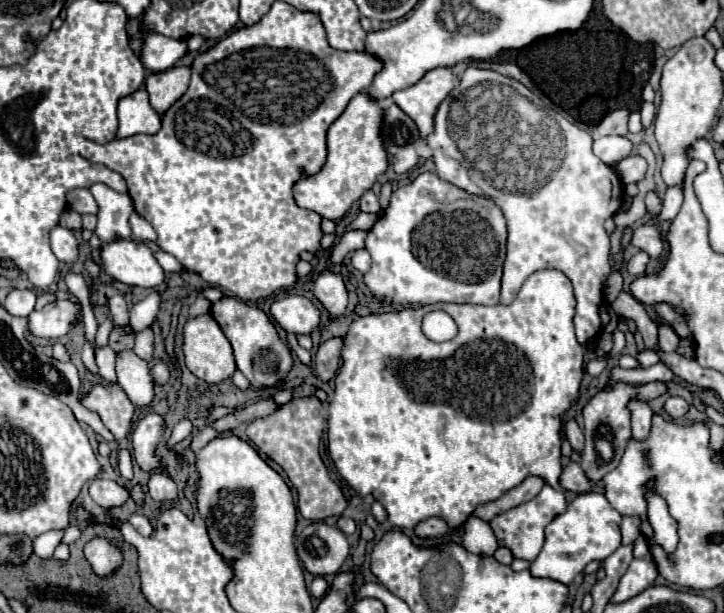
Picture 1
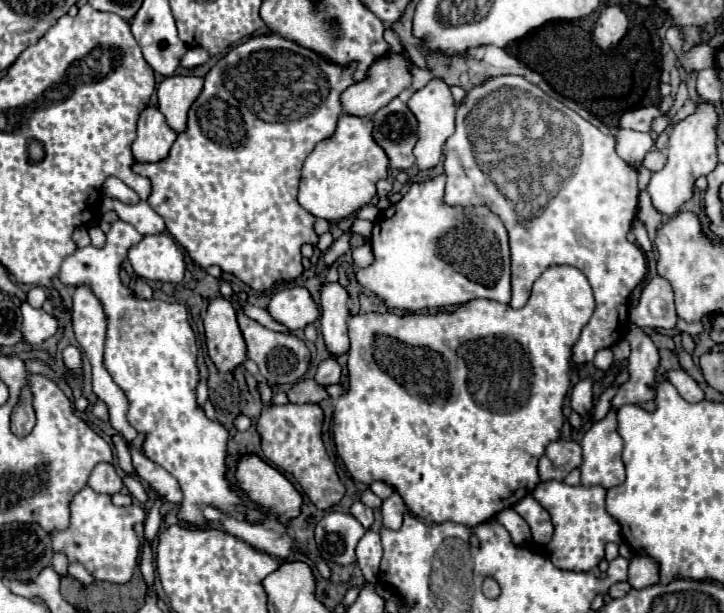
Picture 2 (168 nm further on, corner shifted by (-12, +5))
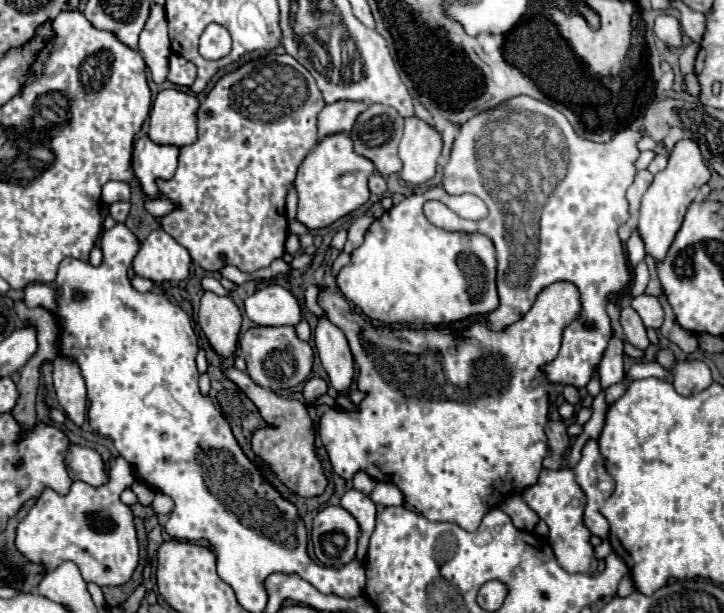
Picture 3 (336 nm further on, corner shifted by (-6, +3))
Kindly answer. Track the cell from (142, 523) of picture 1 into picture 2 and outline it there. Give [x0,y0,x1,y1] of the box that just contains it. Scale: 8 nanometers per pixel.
[50,486,146,584]

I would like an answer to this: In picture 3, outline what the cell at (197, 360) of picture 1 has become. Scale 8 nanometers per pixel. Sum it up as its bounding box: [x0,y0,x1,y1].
[198,292,242,358]

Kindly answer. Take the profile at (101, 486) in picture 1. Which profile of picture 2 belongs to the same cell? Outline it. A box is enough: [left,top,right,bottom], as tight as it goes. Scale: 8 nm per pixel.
[88,462,122,494]

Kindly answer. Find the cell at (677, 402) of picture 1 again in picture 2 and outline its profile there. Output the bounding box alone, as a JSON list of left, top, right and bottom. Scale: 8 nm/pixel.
[666,370,704,402]

